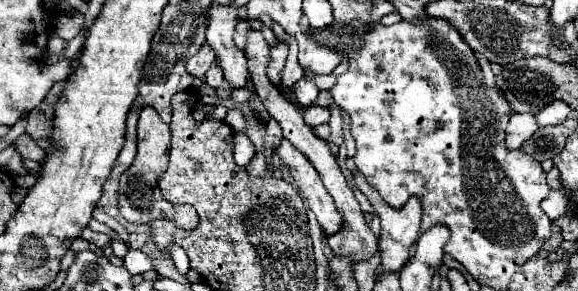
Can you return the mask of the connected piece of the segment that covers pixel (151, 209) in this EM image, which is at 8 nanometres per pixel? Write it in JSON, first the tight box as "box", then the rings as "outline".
{"box":[118,106,198,230],"outline":[[[152,106],[142,108],[140,120],[138,120],[138,154],[132,162],[132,166],[120,176],[118,184],[118,210],[128,222],[136,224],[148,224],[150,220],[170,220],[174,226],[184,230],[194,230],[198,226],[198,214],[190,204],[172,204],[168,202],[162,192],[158,190],[158,180],[166,172],[168,166],[168,154],[170,154],[170,126],[162,122],[158,112]]]}

